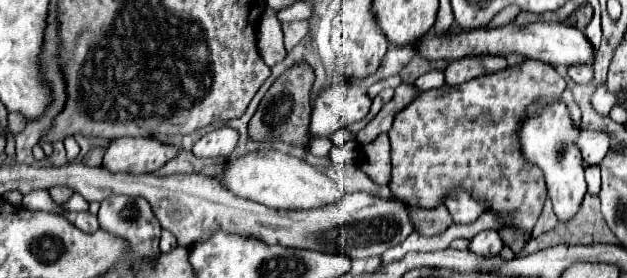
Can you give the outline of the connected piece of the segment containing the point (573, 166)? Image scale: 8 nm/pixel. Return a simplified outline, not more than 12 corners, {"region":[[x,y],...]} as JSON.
{"region":[[563,101],[533,103],[521,151],[567,223],[587,193],[579,129]]}

